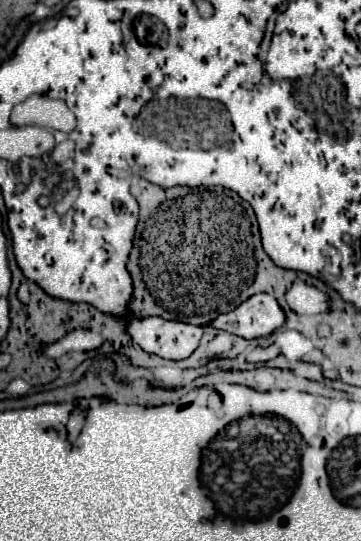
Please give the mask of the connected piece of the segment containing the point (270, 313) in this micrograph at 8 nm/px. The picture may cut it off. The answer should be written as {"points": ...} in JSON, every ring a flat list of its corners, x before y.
{"points":[[254,295,252,299,244,301,236,311,220,315,214,321,214,327,224,329,242,339,258,339,268,337,276,329,282,329,284,321,284,309,274,297]]}

